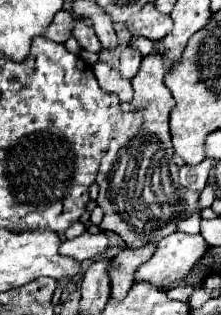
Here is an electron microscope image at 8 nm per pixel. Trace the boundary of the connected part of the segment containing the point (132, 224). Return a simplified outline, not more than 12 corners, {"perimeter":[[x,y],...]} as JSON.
{"perimeter":[[142,57],[134,111],[102,157],[102,231],[158,243],[198,207],[182,189],[162,83]]}

